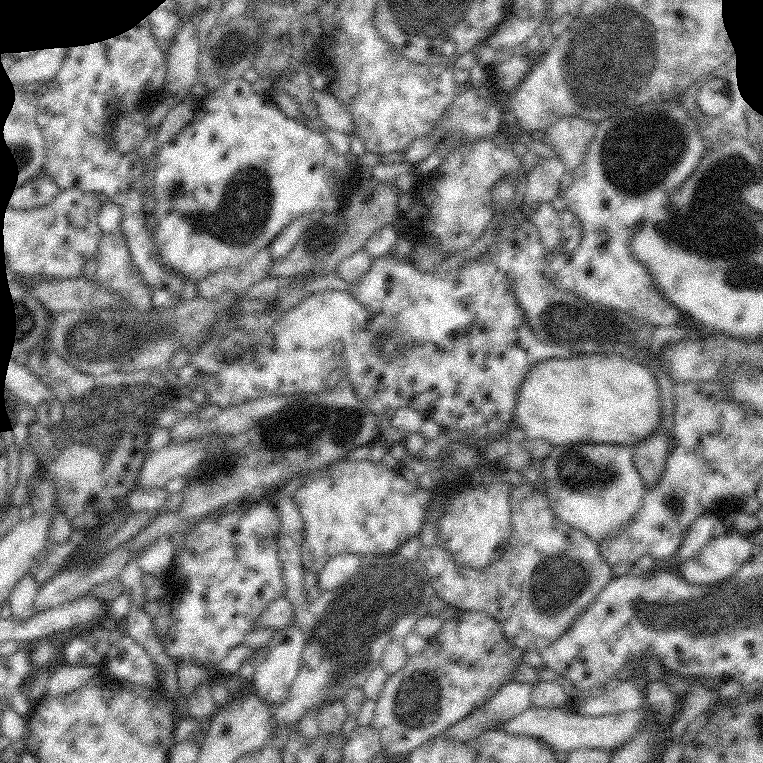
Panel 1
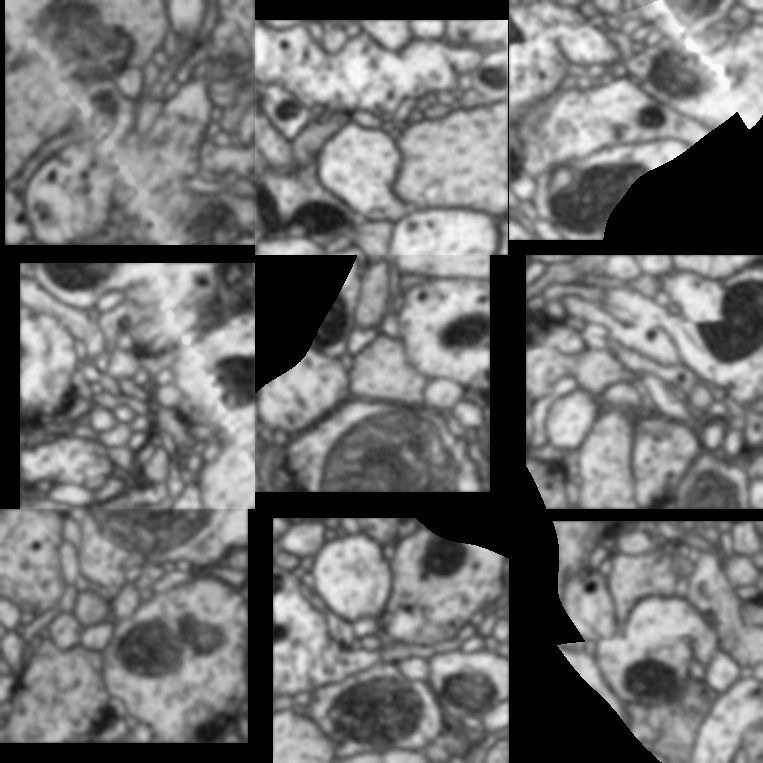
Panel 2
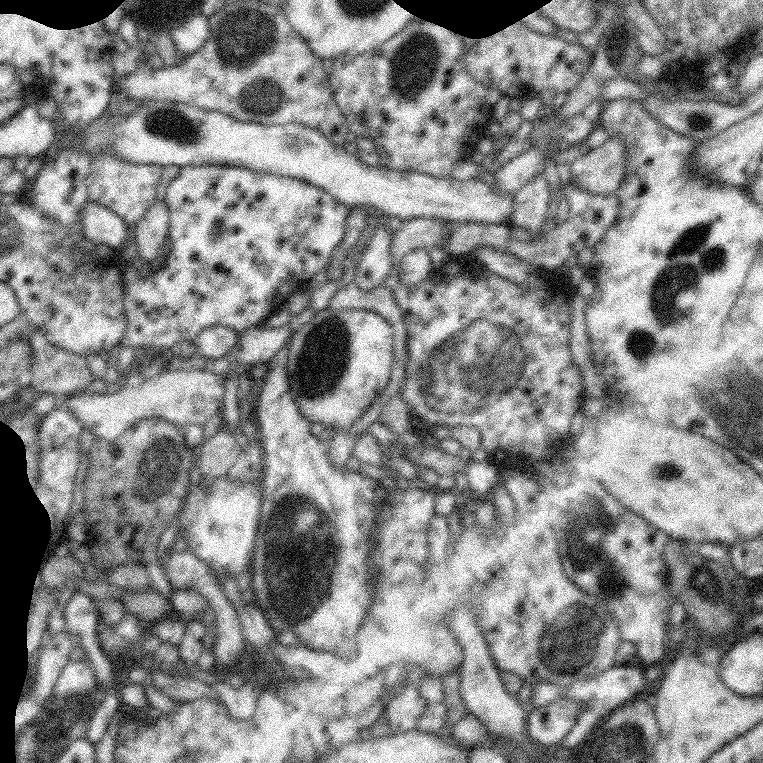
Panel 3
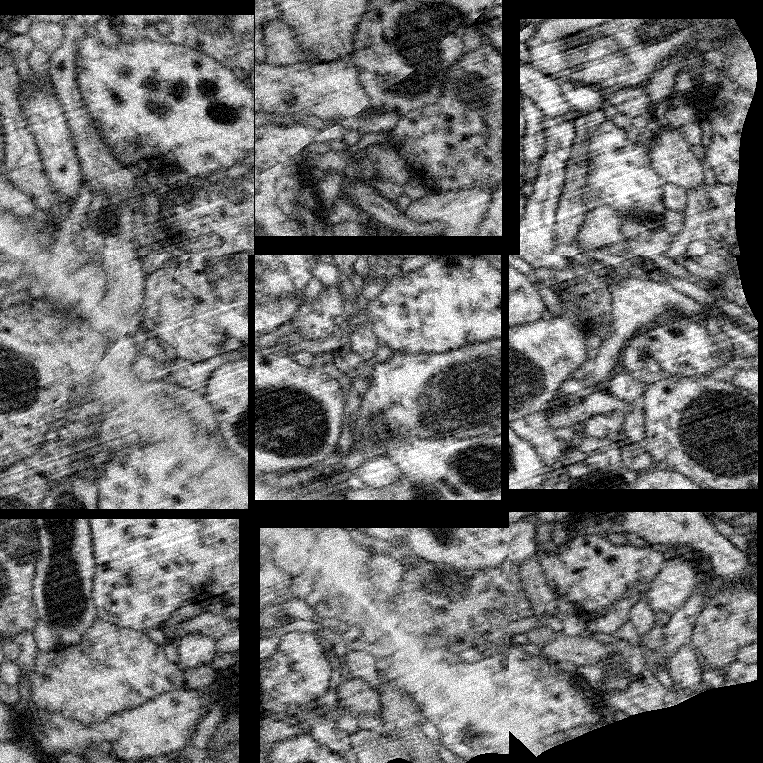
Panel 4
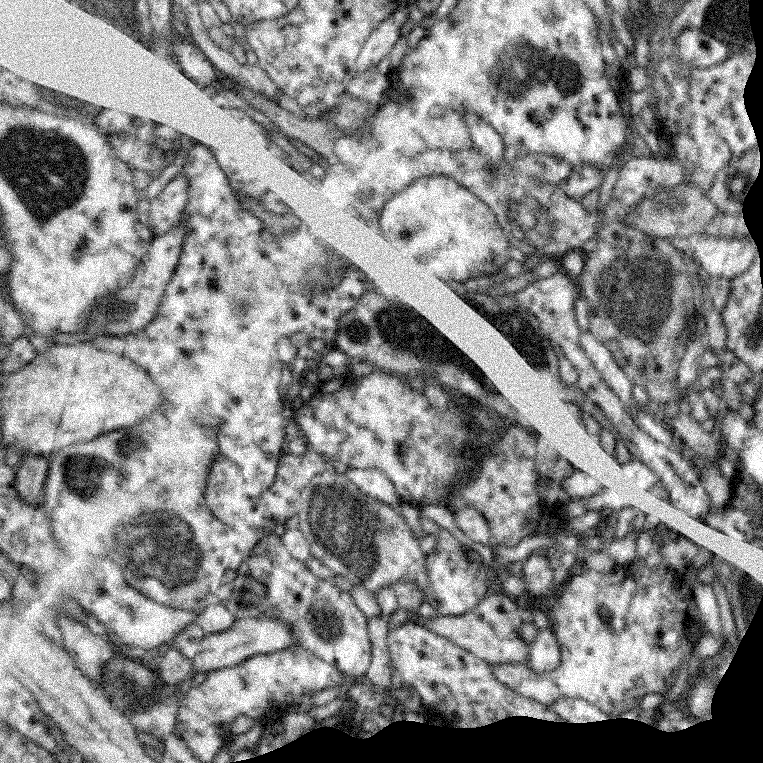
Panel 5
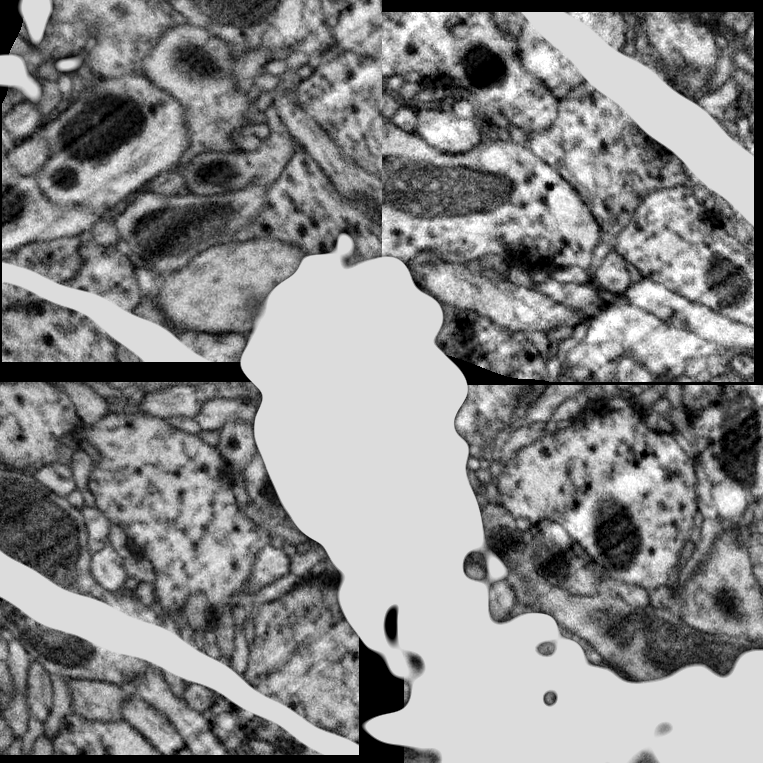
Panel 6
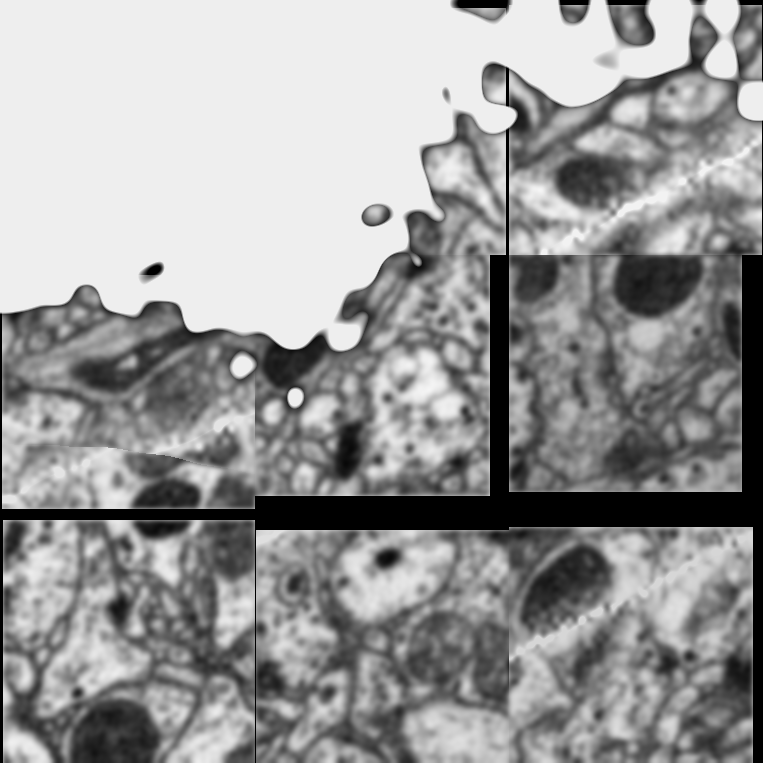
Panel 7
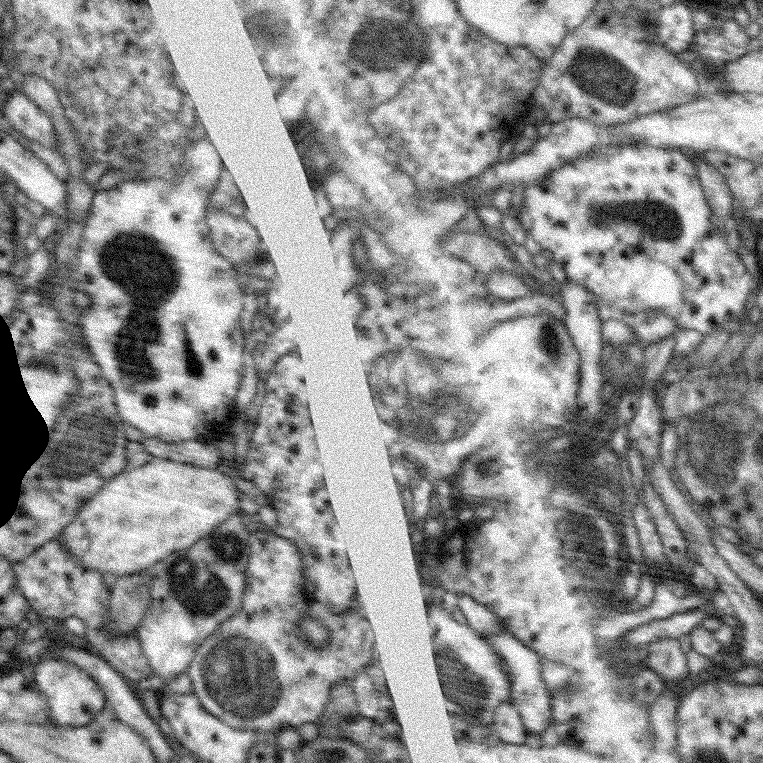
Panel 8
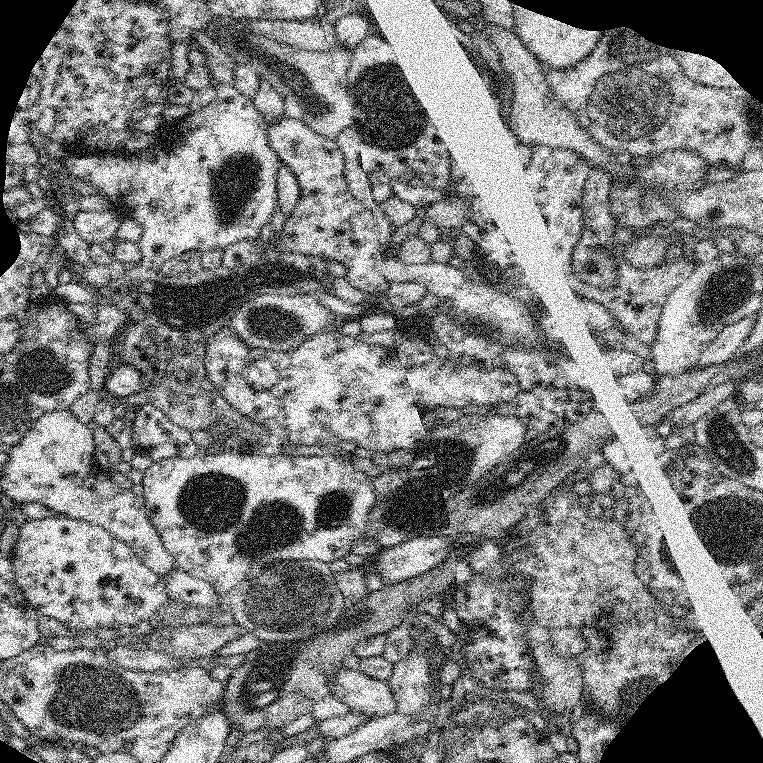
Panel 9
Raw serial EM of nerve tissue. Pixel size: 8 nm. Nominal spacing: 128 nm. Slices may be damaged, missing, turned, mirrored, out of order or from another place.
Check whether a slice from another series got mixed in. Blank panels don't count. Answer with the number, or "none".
2

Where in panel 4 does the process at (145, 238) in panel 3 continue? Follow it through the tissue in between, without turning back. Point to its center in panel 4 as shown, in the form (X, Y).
(217, 625)

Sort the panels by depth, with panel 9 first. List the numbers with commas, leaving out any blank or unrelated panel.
9, 7, 4, 3, 8, 5, 1, 6

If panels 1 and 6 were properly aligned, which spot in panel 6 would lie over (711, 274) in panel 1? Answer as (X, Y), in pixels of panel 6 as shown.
(82, 178)

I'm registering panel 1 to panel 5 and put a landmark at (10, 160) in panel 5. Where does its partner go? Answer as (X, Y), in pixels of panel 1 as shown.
(680, 141)

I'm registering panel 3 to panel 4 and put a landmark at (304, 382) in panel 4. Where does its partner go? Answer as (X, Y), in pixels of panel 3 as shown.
(359, 393)

